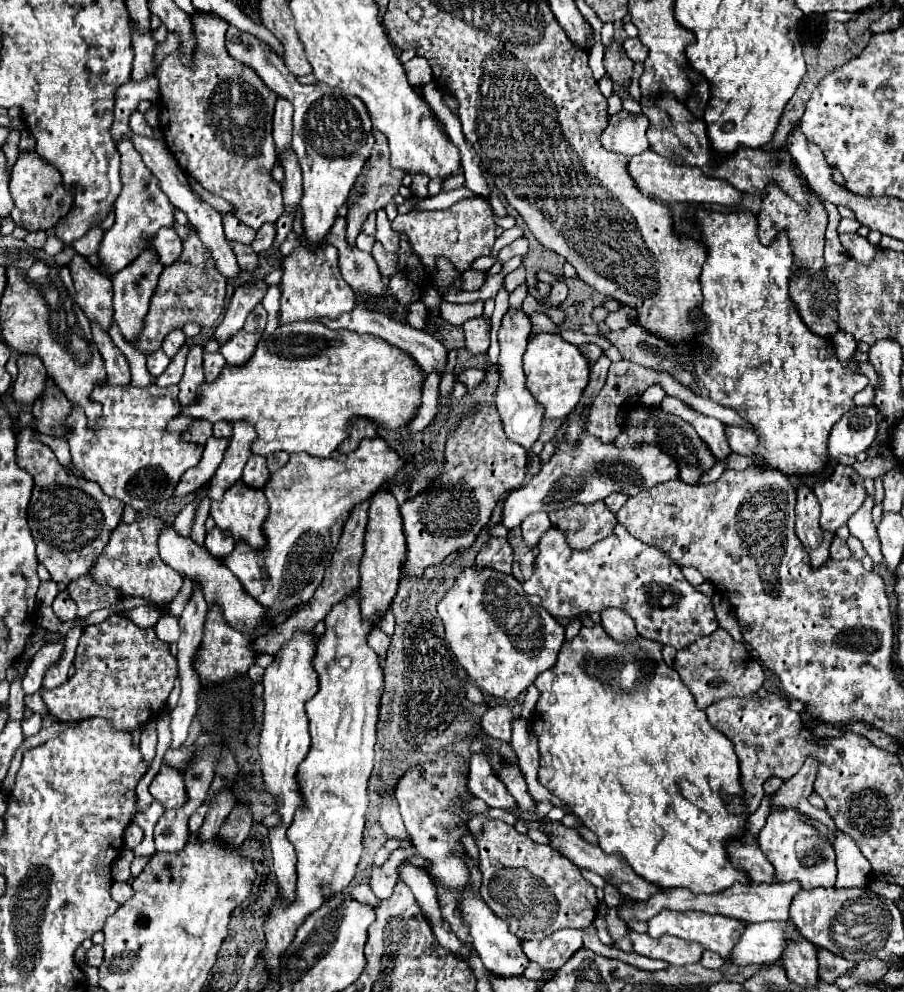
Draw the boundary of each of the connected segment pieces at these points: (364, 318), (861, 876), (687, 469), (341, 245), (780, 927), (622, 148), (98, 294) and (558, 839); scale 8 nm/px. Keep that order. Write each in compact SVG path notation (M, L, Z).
M354 307L350 313L344 313L336 321L322 321L322 323L328 325L330 329L350 329L350 331L356 331L356 333L370 333L370 335L382 337L384 341L388 341L388 343L404 349L406 353L410 353L410 357L422 367L424 373L432 373L434 371L438 375L444 375L444 371L446 371L448 349L438 339L434 339L426 331L420 331L420 329L414 329L410 325L398 323L398 321L394 321L390 317L384 317L380 313L374 313L374 311L368 311L368 309L362 309L362 307Z
M840 831L832 841L832 845L836 851L836 865L838 865L836 887L866 887L872 879L872 869L870 861L862 857L858 845Z
M658 405L650 407L650 417L640 425L640 427L626 427L618 437L616 437L616 445L618 447L636 447L642 443L652 443L658 449L662 449L666 455L674 457L678 467L680 467L680 479L684 483L698 483L698 479L716 465L716 457L712 455L712 451L706 447L706 443L700 439L700 435L694 431L694 427L690 423L686 423L684 419L664 413Z
M338 217L332 233L324 241L326 245L334 245L342 259L342 277L352 285L358 295L386 295L386 283L378 271L378 265L370 253L352 247L346 241L346 219Z
M766 921L752 923L746 927L742 939L732 951L734 965L750 965L750 963L772 963L780 959L780 953L800 937L794 929L794 923L788 921Z
M620 111L610 117L610 123L602 133L602 145L612 153L632 157L648 149L646 131L646 115L632 115L628 111Z
M76 255L68 263L76 287L76 301L84 315L102 325L102 329L110 329L112 323L112 283L106 275L98 273L82 255Z
M546 817L538 819L538 823L540 823L542 829L548 833L548 837L550 837L550 845L552 845L554 851L558 851L558 853L562 853L564 857L568 857L568 859L570 859L574 865L578 865L580 869L590 869L590 871L598 873L600 877L606 879L606 883L618 887L622 895L626 895L626 897L634 897L634 899L638 899L638 901L644 901L644 899L648 899L652 893L658 891L656 885L648 883L648 881L642 879L640 875L636 875L636 873L632 871L632 867L626 863L624 857L620 857L620 855L608 855L608 853L604 853L598 845L590 845L590 843L586 843L586 841L580 837L580 833L578 833L576 829L564 827L560 821L548 821Z

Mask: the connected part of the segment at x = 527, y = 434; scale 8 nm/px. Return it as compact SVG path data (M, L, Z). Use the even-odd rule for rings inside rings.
M508 307L508 311L502 317L502 325L498 331L498 341L500 341L500 385L496 391L496 407L500 413L500 419L504 423L504 431L510 437L510 441L520 443L522 447L530 449L534 441L540 435L540 423L542 423L542 405L534 401L534 397L528 393L524 387L524 371L522 371L522 355L526 351L528 335L532 333L532 323L530 317L518 309Z

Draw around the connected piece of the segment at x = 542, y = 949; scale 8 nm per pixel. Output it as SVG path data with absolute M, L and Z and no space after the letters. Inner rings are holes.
M588 925L586 929L560 929L540 941L522 941L522 949L530 961L536 961L546 971L554 971L582 947L586 933L596 935L596 925Z

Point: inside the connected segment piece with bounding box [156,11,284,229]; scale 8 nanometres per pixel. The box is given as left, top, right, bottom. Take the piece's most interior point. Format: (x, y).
(216, 116)

